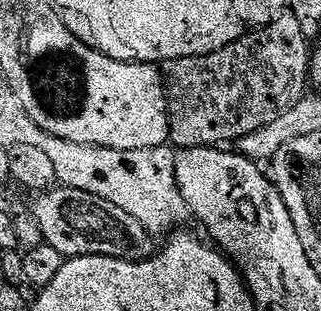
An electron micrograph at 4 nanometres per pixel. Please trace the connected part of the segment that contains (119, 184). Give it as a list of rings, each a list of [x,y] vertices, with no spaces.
[[[50,134],[45,138],[33,138],[33,142],[41,142],[43,152],[47,152],[51,164],[55,164],[57,181],[62,187],[79,189],[110,201],[141,221],[146,230],[173,232],[184,227],[181,225],[185,221],[190,221],[189,209],[175,180],[177,154],[168,145],[116,150],[71,144]]]

